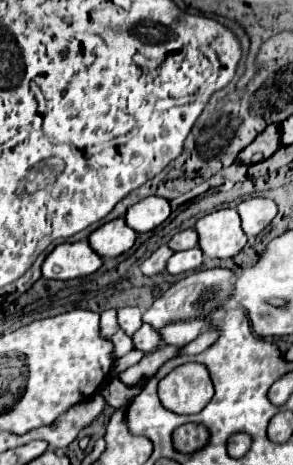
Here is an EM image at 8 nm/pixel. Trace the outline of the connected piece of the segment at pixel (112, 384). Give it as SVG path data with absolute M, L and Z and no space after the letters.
M111 377L111 381L105 383L105 385L99 389L99 393L105 395L103 399L107 401L107 405L119 409L119 407L125 407L125 405L143 389L145 383L147 383L147 381L143 379L137 387L127 387L127 385L121 383L117 377Z

